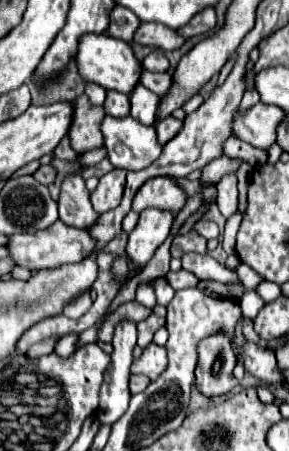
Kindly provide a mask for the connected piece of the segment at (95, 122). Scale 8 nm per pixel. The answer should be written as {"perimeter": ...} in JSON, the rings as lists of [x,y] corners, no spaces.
{"perimeter":[[[88,96],[74,100],[74,120],[68,136],[78,154],[104,146],[104,136],[100,132],[100,120],[104,120],[104,116],[104,106],[94,106]]]}

